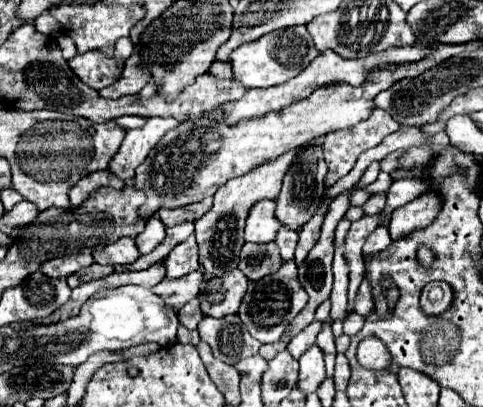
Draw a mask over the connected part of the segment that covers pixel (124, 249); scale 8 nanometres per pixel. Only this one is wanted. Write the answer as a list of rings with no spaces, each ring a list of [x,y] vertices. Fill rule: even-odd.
[[[121,237],[115,243],[95,251],[93,257],[99,265],[125,265],[137,261],[139,249],[131,237]]]

